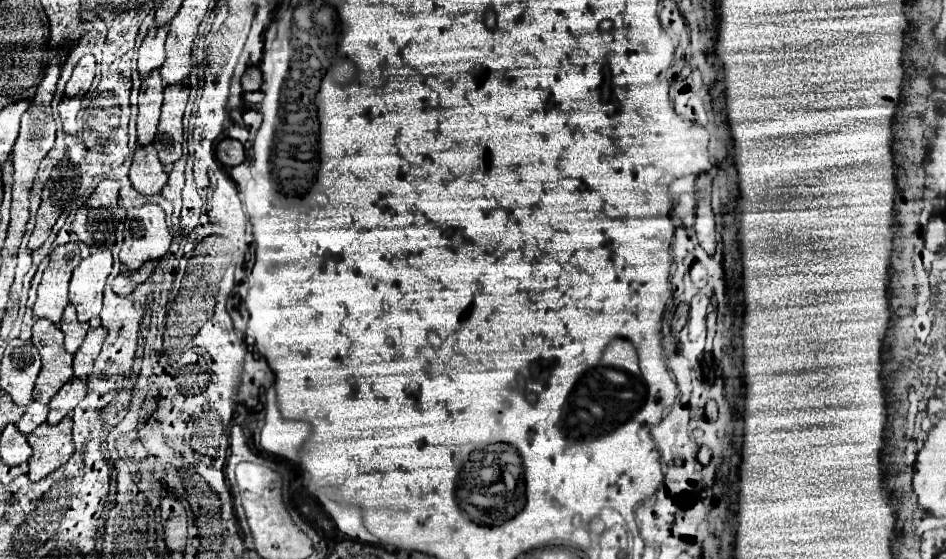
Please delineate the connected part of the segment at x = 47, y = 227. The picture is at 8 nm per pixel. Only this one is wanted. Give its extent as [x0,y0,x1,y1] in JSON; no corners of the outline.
[28,158,82,250]

